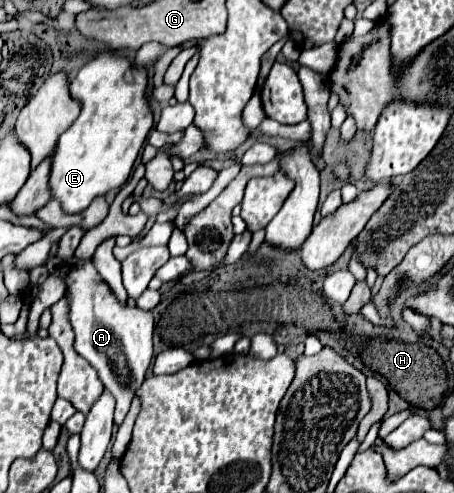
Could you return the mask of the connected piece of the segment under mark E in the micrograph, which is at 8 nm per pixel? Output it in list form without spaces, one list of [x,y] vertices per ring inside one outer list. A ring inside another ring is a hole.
[[[115,51],[93,57],[71,81],[71,95],[83,103],[81,115],[59,137],[49,187],[67,213],[81,213],[89,203],[127,183],[143,143],[153,127],[153,111],[147,97],[149,75]]]

